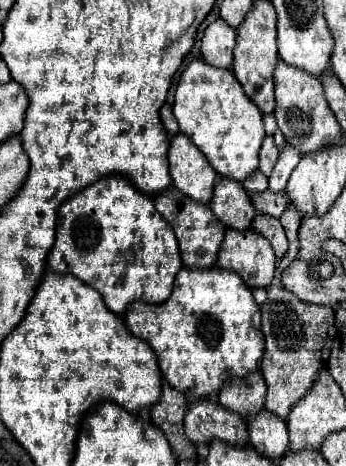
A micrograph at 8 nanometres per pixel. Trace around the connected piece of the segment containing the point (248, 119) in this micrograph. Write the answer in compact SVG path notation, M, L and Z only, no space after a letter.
M193 60L181 74L173 114L179 122L181 134L185 134L205 154L217 174L243 182L257 170L259 150L265 138L263 116L245 96L231 70L217 70L203 60Z

